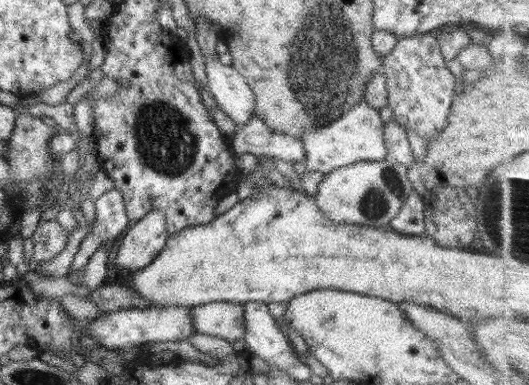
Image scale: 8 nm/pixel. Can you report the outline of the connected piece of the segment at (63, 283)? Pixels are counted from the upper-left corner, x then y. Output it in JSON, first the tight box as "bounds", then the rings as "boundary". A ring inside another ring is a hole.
{"bounds":[21,270,92,299],"boundary":[[[30,270],[25,276],[21,277],[21,279],[27,282],[29,288],[32,289],[37,296],[43,296],[45,298],[53,299],[65,294],[84,297],[92,291],[90,288],[85,288],[85,286],[73,285],[67,276],[49,278]]]}

